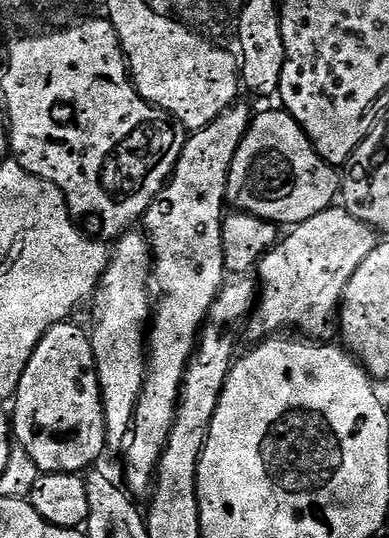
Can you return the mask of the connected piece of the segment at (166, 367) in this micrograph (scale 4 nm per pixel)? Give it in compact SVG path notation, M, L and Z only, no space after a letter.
M236 102L226 108L219 117L200 132L190 133L186 137L179 161L171 172L171 179L153 198L141 221L149 237L149 251L153 257L153 284L158 299L153 304L153 315L149 321L146 342L146 376L143 379L142 392L135 406L135 418L131 425L129 439L125 444L127 452L127 481L125 487L132 497L150 493L155 479L155 467L167 445L169 430L173 424L179 390L183 381L183 371L187 368L191 355L197 351L199 333L207 319L207 312L220 289L223 288L225 269L223 267L223 221L225 219L225 201L227 198L227 171L233 162L237 146L245 138L251 127L253 112Z

